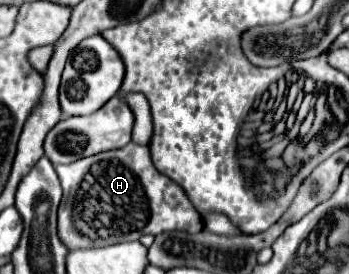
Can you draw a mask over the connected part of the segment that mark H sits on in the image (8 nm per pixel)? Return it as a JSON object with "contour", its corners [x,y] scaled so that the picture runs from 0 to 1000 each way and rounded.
{"contour":[[[370,518],[352,547],[295,555],[255,577],[232,577],[192,606],[158,613],[175,679],[181,679],[181,730],[169,745],[169,803],[163,803],[163,854],[192,912],[221,905],[278,905],[341,891],[364,876],[398,876],[410,854],[461,854],[484,839],[524,839],[542,854],[564,854],[582,839],[576,781],[553,759],[542,723],[530,715],[524,686],[507,679],[490,650],[456,635],[427,577],[427,540]]]}

